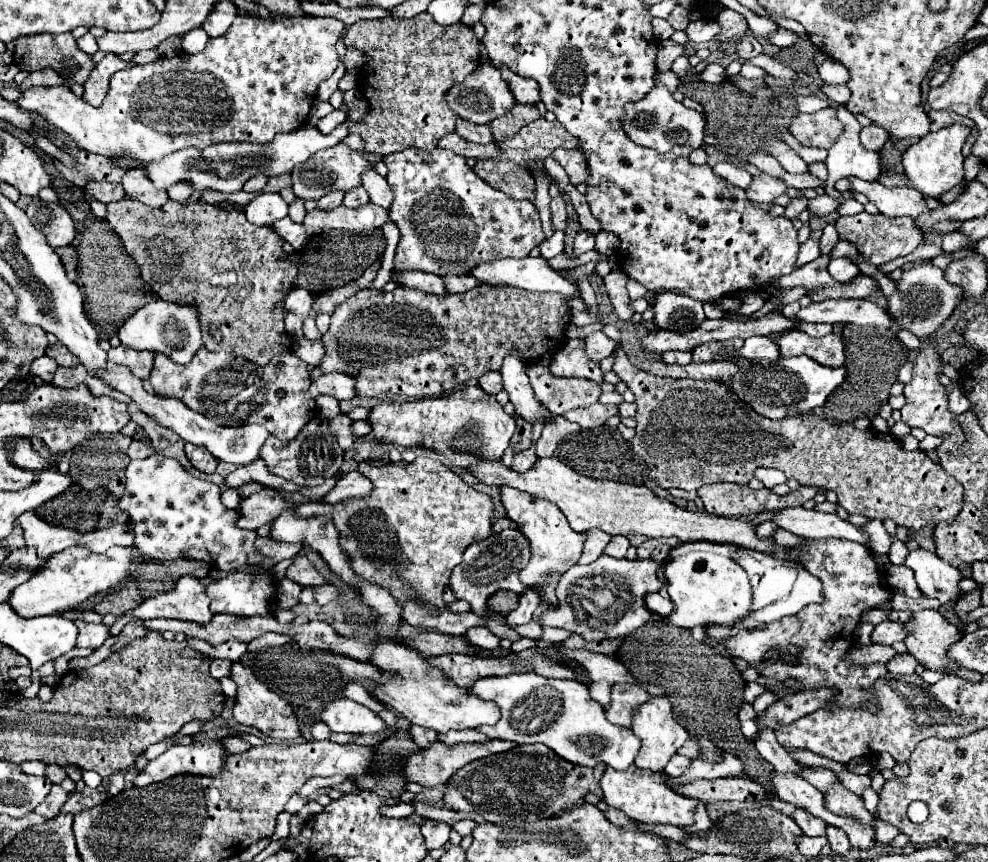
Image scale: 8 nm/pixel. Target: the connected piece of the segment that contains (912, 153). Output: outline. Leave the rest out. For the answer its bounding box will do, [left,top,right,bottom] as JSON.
[902,124,970,198]

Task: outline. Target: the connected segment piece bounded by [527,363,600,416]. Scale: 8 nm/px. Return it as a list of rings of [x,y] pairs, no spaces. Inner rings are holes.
[[[541,363],[527,368],[527,374],[535,396],[552,414],[560,416],[572,408],[588,408],[598,402],[600,386],[592,380],[558,378]]]

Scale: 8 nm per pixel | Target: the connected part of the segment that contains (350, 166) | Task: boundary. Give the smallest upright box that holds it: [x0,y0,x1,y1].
[292,142,374,200]

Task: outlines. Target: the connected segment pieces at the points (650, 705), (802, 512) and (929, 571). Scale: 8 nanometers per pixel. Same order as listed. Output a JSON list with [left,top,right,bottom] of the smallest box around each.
[[632,696,688,772],[770,506,868,546],[906,548,964,604]]

